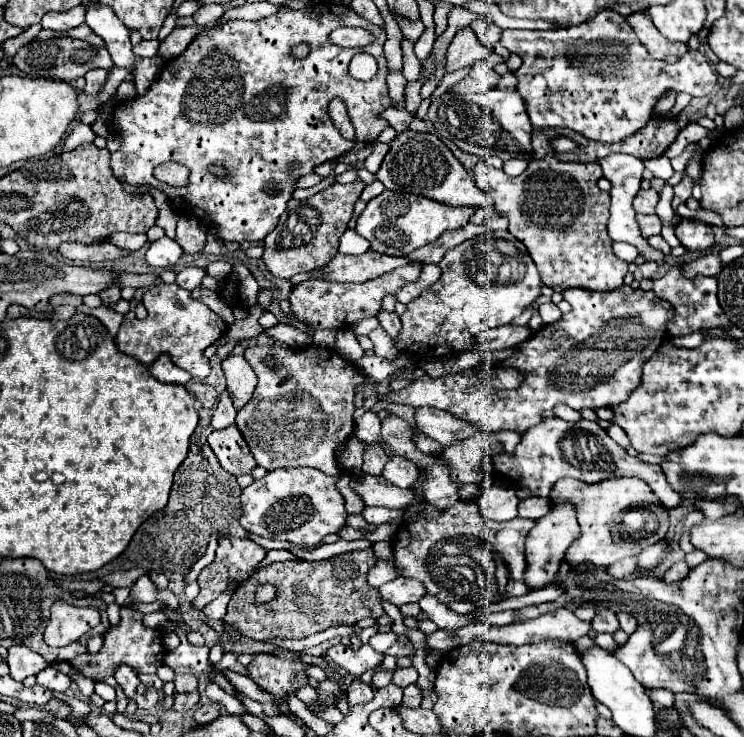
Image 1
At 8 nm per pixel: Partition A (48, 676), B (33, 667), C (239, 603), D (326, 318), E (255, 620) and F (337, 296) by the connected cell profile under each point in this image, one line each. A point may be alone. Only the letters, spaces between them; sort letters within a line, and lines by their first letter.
A
B
C E
D F

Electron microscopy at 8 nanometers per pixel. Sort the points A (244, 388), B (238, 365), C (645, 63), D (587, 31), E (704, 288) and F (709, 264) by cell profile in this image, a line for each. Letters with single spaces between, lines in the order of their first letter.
A B
C D
E
F

